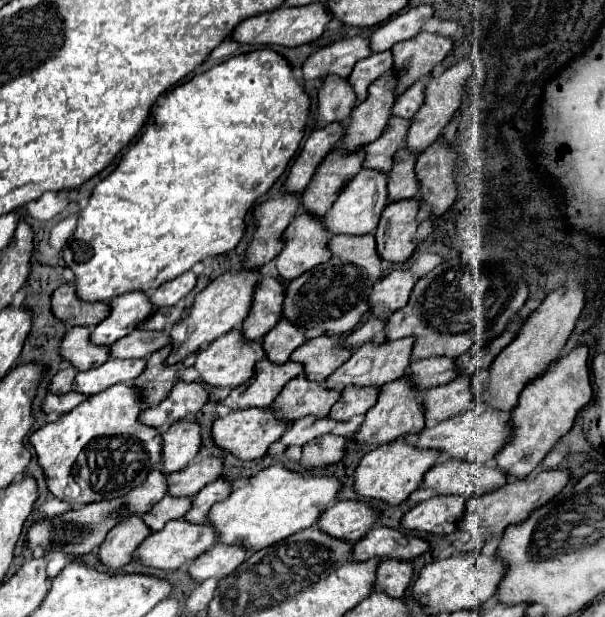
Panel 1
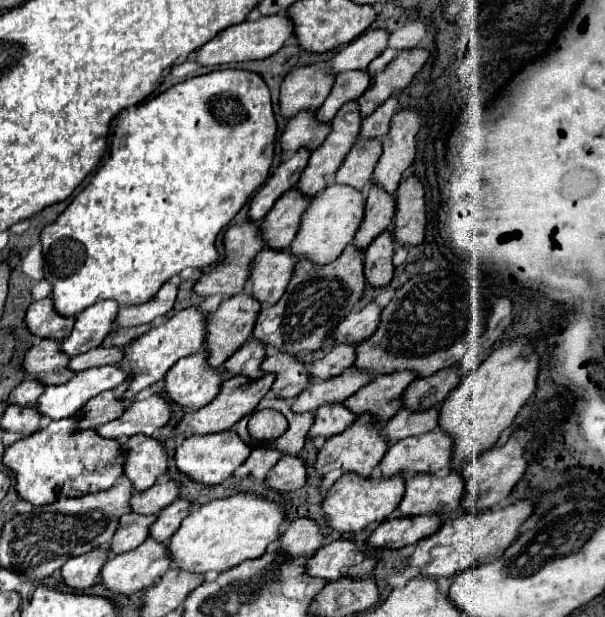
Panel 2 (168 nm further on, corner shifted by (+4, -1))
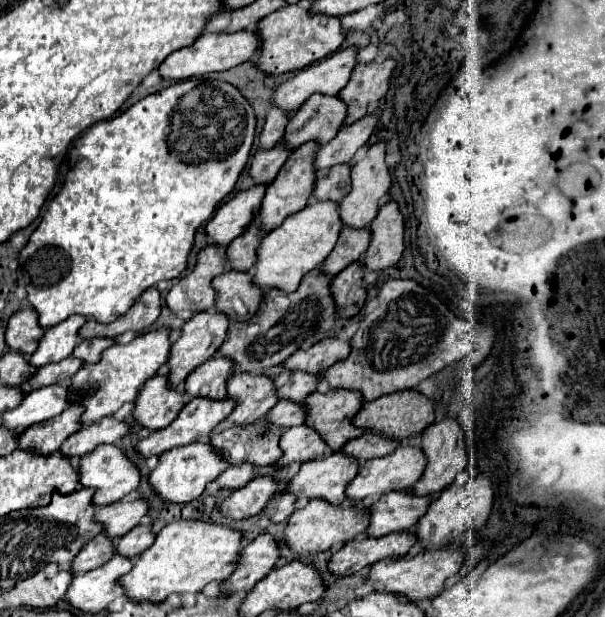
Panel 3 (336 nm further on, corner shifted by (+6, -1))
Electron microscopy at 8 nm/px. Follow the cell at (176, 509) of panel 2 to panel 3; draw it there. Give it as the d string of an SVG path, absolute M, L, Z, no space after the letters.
M137 525L127 535L117 539L115 553L133 559L133 557L137 557L137 553L141 553L141 549L147 549L151 545L151 541L153 541L151 525Z

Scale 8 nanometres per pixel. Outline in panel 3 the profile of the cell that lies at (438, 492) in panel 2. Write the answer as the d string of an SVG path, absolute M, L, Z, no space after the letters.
M409 491L385 493L377 503L369 507L367 537L383 537L393 531L409 531L417 523L417 517L425 513L433 497L413 497Z

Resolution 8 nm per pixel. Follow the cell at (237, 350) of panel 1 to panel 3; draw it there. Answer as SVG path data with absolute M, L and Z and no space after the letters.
M157 373L141 385L133 407L133 421L149 431L165 429L173 423L183 405L185 397L181 397L181 391L165 389L165 377Z

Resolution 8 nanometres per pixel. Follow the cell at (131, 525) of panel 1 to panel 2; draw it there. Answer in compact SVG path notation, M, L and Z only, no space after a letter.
M99 547L99 549L93 549L91 553L73 557L71 561L67 561L67 565L63 565L61 577L71 587L77 587L77 589L91 587L99 581L99 573L109 557L111 557L111 551L105 547Z

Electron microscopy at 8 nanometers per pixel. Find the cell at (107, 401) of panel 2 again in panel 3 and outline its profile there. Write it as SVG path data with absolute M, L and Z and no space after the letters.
M71 405L57 417L37 423L37 425L29 427L27 431L23 431L17 439L17 447L23 451L41 453L41 455L55 453L57 445L61 445L61 441L65 441L65 437L69 437L69 435L73 435L73 431L81 429L79 417L81 417L81 405Z

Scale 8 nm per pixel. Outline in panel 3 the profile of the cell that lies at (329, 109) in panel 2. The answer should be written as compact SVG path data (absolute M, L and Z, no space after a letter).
M337 95L311 97L311 101L305 103L305 109L299 109L289 119L281 141L291 151L309 141L325 145L343 127L343 119L345 119L345 105L337 101Z

